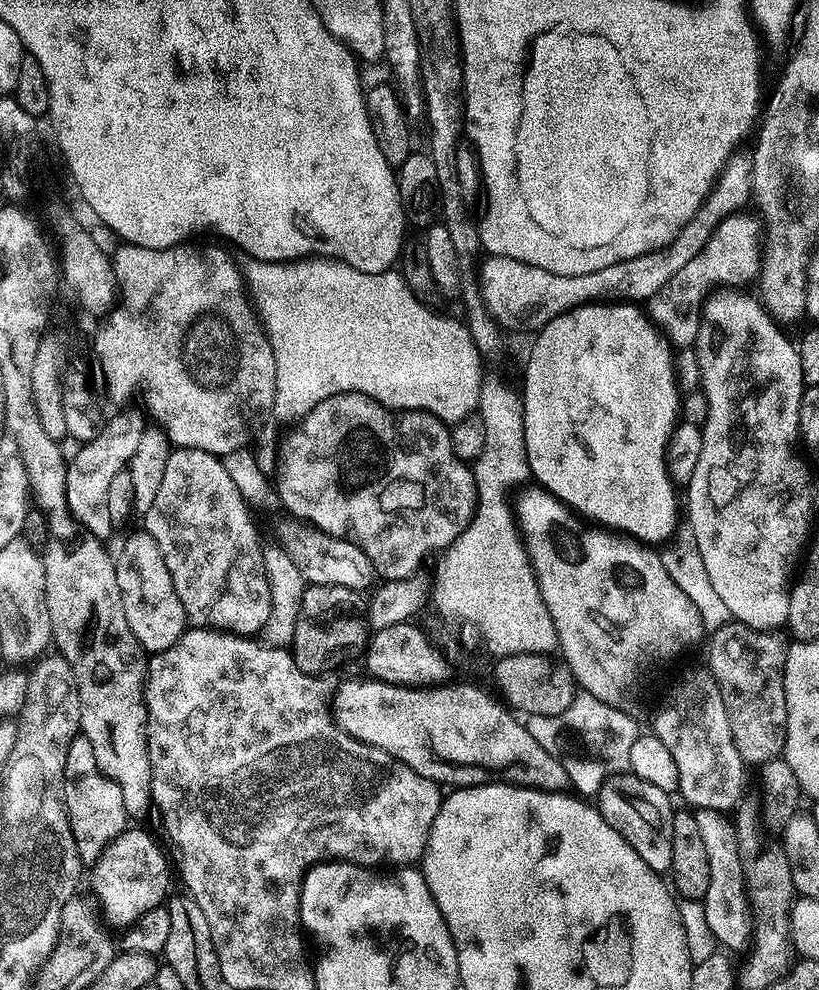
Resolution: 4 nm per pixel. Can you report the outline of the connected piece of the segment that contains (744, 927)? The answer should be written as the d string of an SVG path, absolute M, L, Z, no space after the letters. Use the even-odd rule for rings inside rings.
M698 808L694 815L698 822L698 831L702 834L702 842L706 846L706 858L710 861L710 886L706 890L702 901L705 908L706 924L709 927L708 935L718 945L725 944L728 948L747 949L752 936L752 922L750 919L750 909L748 906L748 891L744 885L744 875L742 874L742 858L738 858L738 834L735 823L728 820L723 811L718 808Z

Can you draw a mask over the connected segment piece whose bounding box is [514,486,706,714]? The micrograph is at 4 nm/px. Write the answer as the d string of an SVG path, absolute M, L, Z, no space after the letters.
M543 486L531 487L526 489L517 500L515 497L514 515L524 541L524 548L528 552L528 561L532 564L532 573L536 575L536 581L540 587L542 602L546 602L546 610L554 622L559 651L561 653L564 651L564 662L571 670L573 679L583 691L590 693L599 701L606 702L607 705L620 708L629 714L633 713L638 702L638 688L646 672L658 664L664 664L682 655L687 648L692 648L700 639L702 639L701 641L705 639L702 614L698 614L698 606L694 606L694 602L690 602L690 598L682 592L682 586L678 586L678 582L674 582L674 578L670 578L670 574L666 574L666 566L657 549L647 548L644 545L647 543L627 534L621 534L619 531L609 530L604 526L593 526L581 519L572 508L564 504L559 497L552 495L547 488Z

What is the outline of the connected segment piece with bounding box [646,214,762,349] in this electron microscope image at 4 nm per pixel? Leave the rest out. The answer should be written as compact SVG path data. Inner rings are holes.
M737 214L728 216L714 230L704 249L697 254L678 274L672 284L666 282L652 300L647 301L646 312L653 324L661 329L668 338L676 336L682 347L691 349L702 327L704 301L714 286L724 286L730 280L755 281L760 275L760 257L762 255L762 224L755 215ZM684 284L684 292L680 292ZM716 284L716 285L712 285Z

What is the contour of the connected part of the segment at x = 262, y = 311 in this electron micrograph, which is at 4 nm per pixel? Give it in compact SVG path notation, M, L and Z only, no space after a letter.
M331 258L249 259L247 263L242 268L246 291L274 350L276 397L272 403L273 417L303 416L318 402L343 392L362 392L393 410L432 412L443 421L454 416L453 394L444 388L444 384L440 384L440 389L436 389L436 384L428 384L428 388L404 388L404 384L412 384L412 380L400 380L400 376L408 376L408 372L404 372L404 360L396 356L400 348L392 348L392 344L396 344L396 332L392 332L392 328L400 328L400 324L380 324L380 320L404 320L404 328L412 328L412 324L420 320L420 307L412 304L415 294L406 286L399 271L366 274L354 270L354 266L343 260Z

